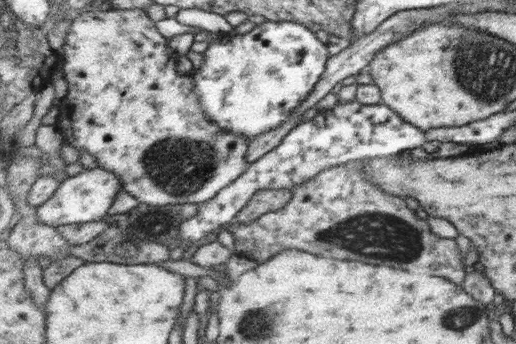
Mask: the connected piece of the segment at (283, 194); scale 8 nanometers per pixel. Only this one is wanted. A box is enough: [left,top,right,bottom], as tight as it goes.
[236,189,293,224]

